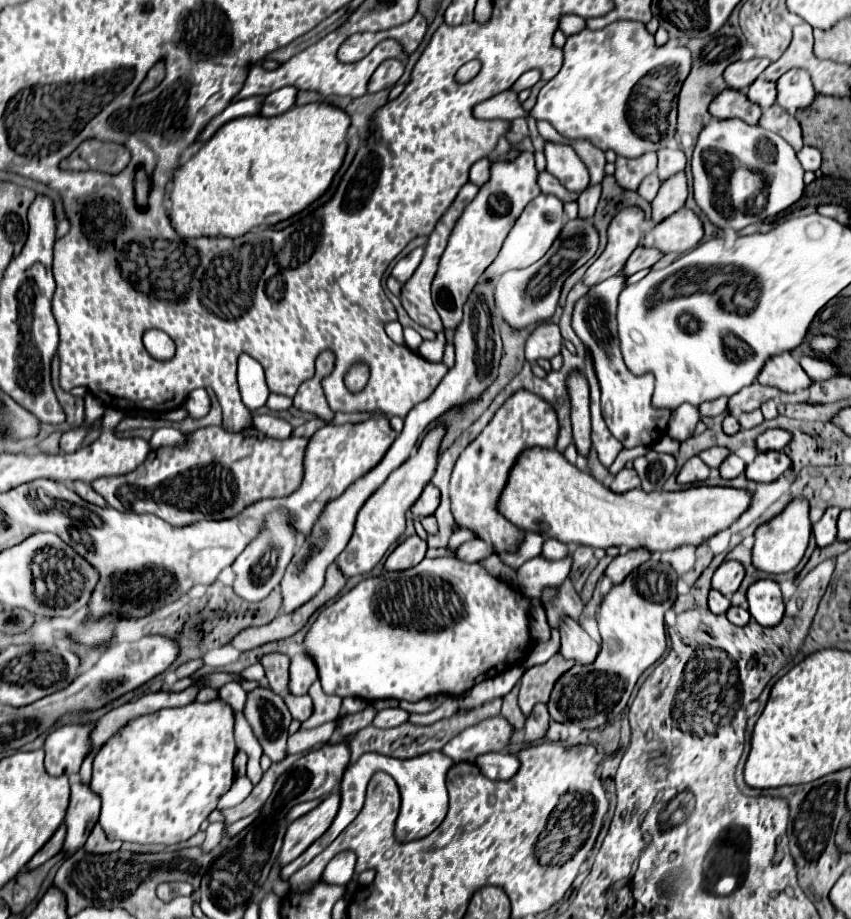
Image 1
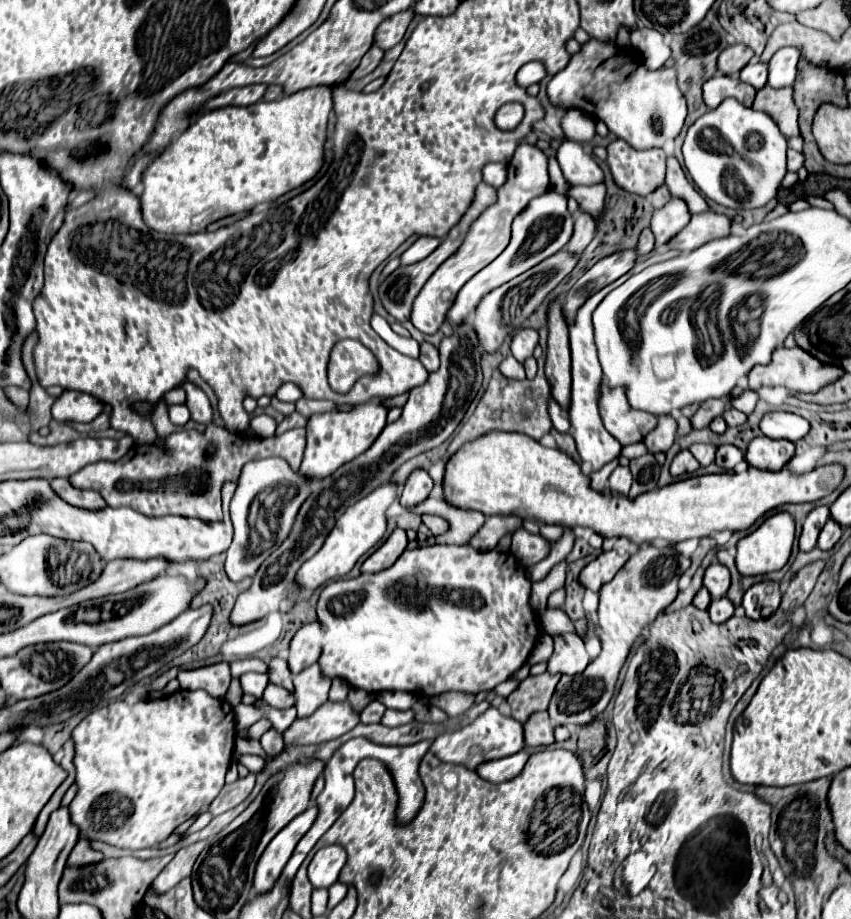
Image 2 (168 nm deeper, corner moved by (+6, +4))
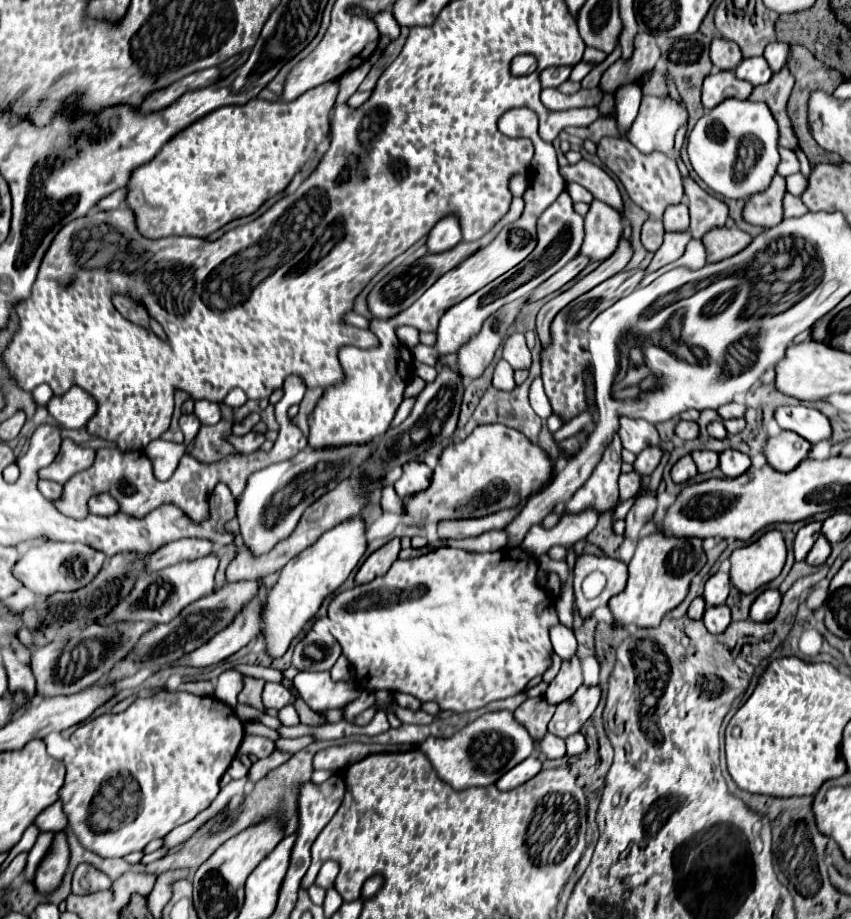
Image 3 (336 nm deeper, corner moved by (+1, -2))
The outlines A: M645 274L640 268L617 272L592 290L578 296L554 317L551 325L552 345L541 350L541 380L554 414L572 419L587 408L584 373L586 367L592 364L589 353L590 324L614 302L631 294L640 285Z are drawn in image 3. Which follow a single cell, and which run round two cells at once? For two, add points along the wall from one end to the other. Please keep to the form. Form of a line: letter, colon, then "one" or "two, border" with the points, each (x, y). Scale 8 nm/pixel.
A: one

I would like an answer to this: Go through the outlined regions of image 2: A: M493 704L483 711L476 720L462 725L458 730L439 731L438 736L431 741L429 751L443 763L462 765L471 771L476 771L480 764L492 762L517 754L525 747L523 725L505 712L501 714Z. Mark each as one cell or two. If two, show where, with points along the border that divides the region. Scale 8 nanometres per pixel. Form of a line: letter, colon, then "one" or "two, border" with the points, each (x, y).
A: one

